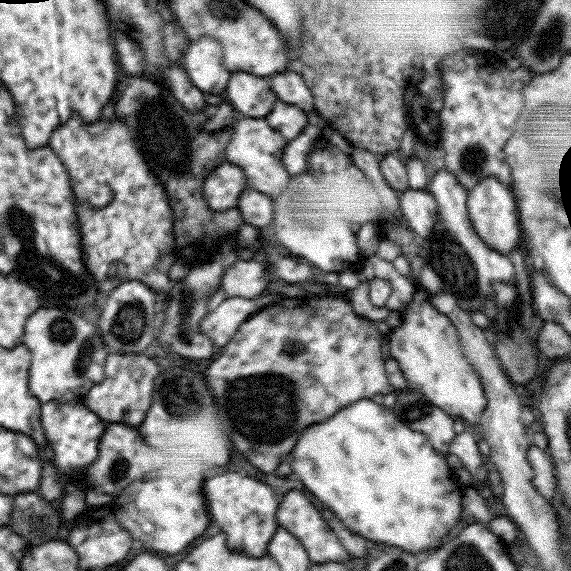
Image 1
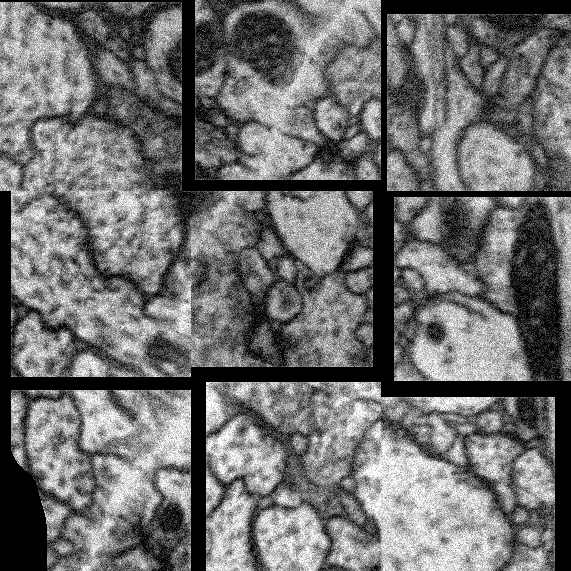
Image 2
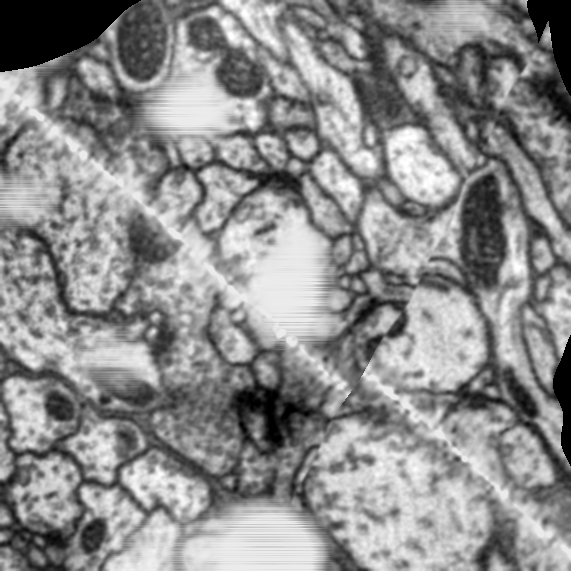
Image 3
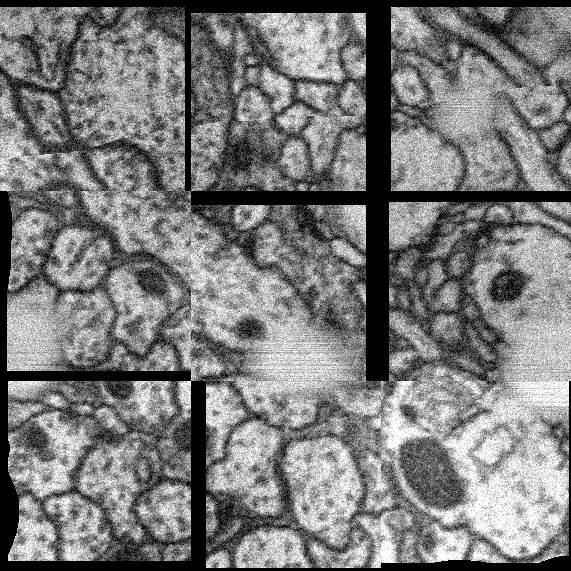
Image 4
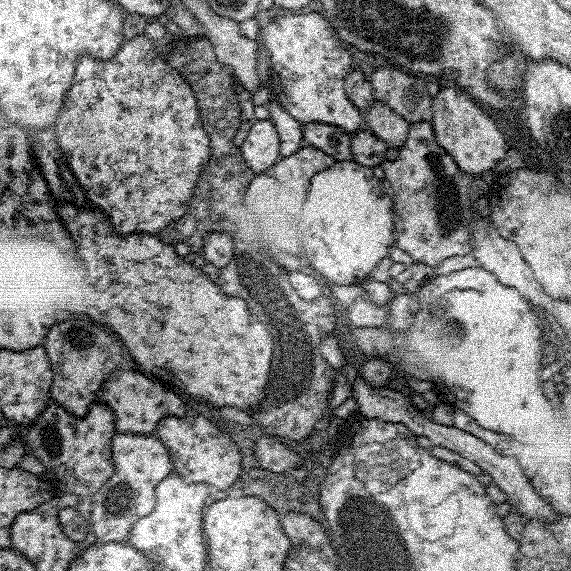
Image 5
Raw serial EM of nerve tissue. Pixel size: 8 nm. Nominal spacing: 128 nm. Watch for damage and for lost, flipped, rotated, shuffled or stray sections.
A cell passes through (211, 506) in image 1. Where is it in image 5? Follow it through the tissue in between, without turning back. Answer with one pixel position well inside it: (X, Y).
(247, 549)

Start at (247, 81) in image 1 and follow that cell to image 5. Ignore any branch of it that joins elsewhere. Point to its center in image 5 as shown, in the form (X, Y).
(291, 132)

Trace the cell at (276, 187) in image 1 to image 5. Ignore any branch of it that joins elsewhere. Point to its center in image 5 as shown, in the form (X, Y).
(294, 173)

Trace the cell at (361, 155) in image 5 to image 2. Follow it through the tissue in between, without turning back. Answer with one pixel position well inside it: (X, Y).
(333, 123)

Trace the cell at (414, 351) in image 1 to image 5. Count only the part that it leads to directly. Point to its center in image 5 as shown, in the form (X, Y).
(481, 343)

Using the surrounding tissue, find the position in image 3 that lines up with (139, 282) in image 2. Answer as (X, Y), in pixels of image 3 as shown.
(95, 314)

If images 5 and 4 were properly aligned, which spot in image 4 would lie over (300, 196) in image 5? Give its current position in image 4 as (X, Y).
(336, 153)

